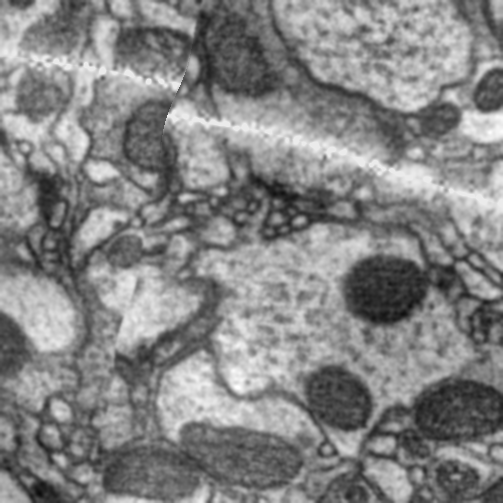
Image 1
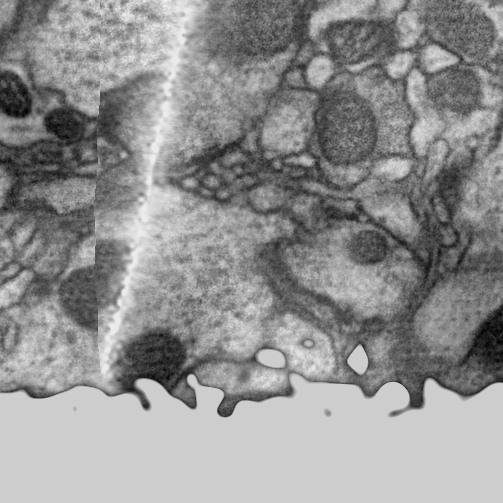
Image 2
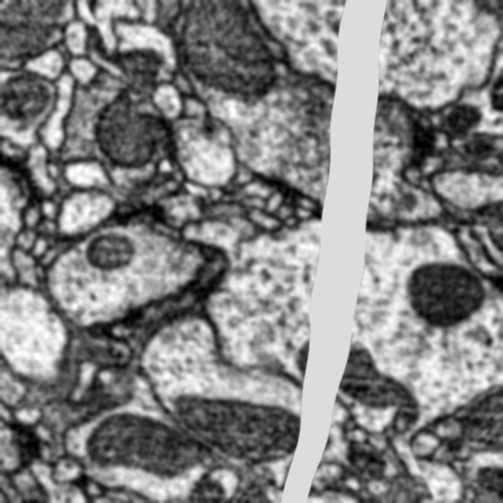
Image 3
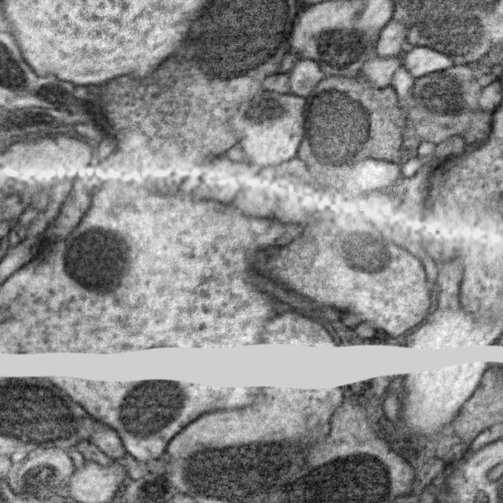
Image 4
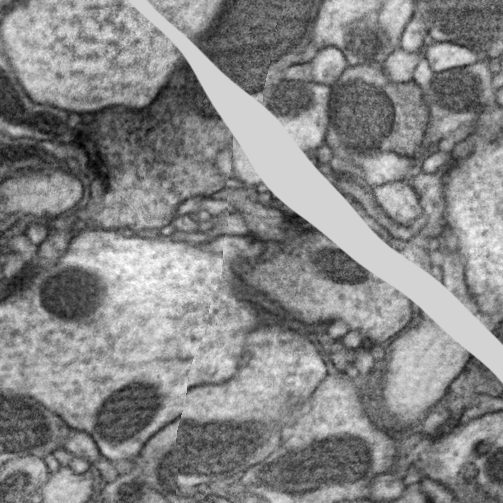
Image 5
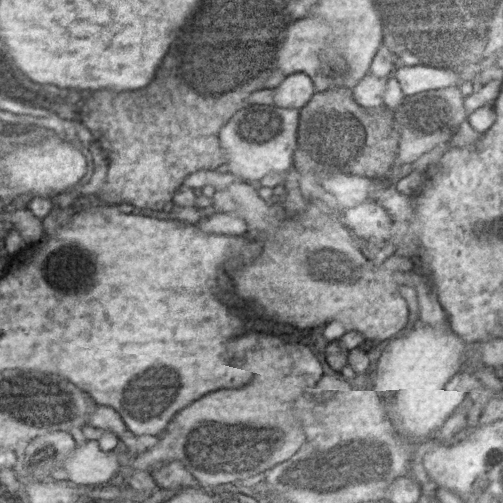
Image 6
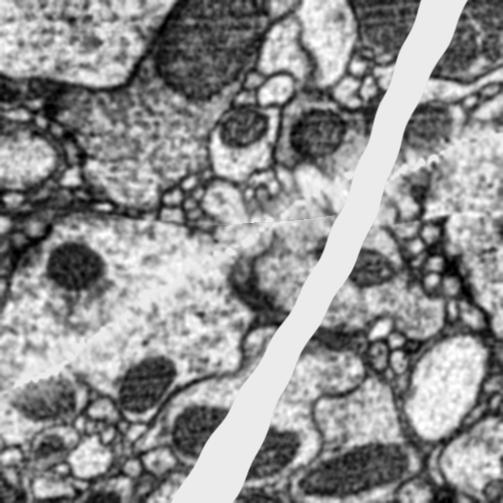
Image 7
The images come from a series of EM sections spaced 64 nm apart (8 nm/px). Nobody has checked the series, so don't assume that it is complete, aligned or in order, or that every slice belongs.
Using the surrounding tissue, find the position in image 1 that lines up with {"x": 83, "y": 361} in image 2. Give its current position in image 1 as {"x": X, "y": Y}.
{"x": 406, "y": 352}

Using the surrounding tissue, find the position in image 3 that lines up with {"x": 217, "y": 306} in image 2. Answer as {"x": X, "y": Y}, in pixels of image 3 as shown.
{"x": 261, "y": 312}

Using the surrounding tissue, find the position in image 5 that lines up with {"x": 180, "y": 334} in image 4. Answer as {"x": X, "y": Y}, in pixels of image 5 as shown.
{"x": 165, "y": 365}

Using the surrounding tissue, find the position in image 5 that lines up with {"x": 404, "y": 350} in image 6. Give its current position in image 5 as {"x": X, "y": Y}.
{"x": 408, "y": 348}

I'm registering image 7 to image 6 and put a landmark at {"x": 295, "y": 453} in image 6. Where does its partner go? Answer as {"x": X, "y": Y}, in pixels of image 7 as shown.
{"x": 317, "y": 456}

